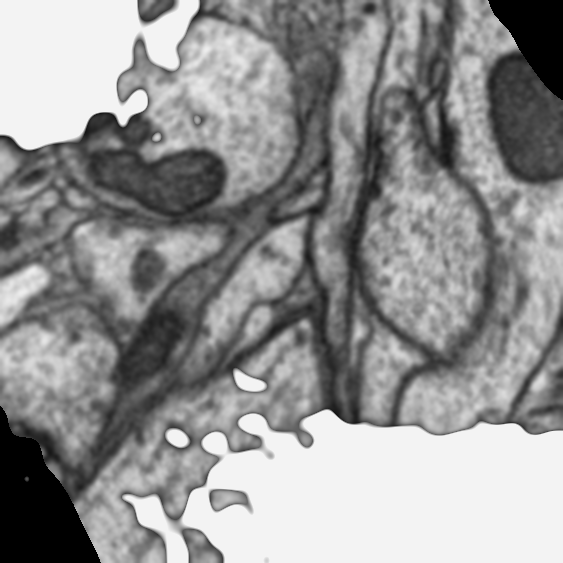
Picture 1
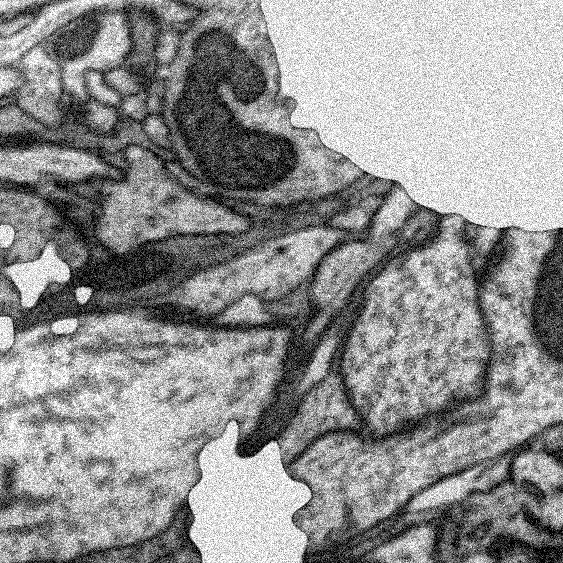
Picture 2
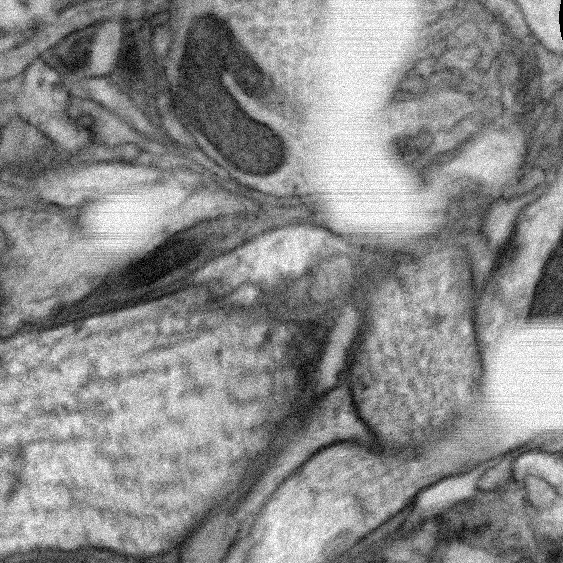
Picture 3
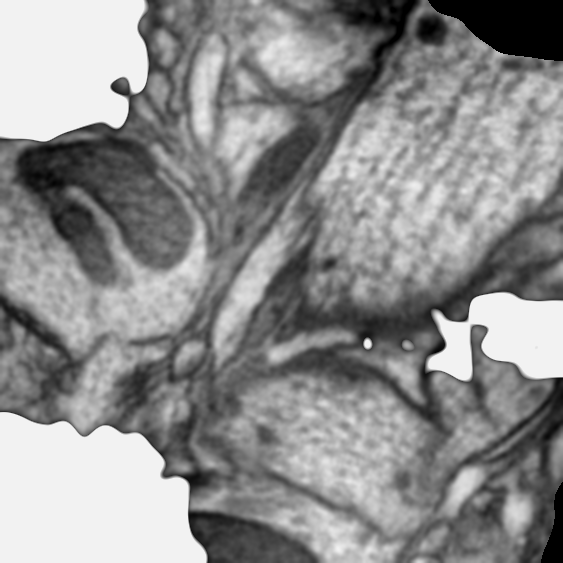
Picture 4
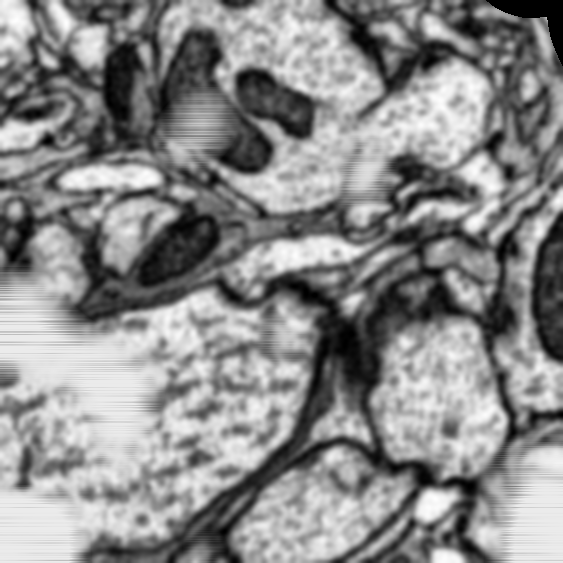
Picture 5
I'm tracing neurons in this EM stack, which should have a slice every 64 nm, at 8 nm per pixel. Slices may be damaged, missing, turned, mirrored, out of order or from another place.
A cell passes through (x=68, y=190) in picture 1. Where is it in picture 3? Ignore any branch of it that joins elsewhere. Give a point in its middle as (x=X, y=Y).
(x=178, y=131)

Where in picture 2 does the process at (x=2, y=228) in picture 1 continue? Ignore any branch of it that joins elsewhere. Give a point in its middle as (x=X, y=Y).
(x=97, y=44)

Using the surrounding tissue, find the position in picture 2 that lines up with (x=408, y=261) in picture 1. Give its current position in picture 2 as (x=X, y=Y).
(x=394, y=330)

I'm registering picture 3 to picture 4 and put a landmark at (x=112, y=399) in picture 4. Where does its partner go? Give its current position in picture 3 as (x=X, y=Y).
(x=425, y=136)

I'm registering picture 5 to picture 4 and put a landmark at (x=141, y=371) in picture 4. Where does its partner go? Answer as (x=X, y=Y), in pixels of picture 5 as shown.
(x=389, y=164)

